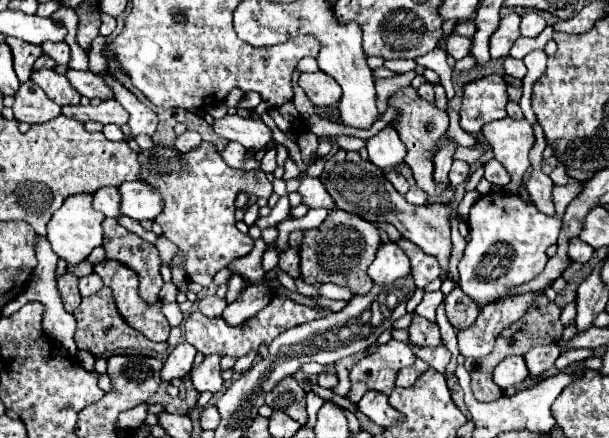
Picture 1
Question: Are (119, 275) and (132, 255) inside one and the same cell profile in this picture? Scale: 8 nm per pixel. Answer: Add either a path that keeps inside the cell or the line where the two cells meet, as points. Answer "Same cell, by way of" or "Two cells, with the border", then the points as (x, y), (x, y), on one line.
Two cells, with the border (105, 258), (119, 261), (122, 265), (136, 272), (137, 280), (139, 280), (138, 295), (144, 300), (144, 303), (151, 306), (160, 303)

